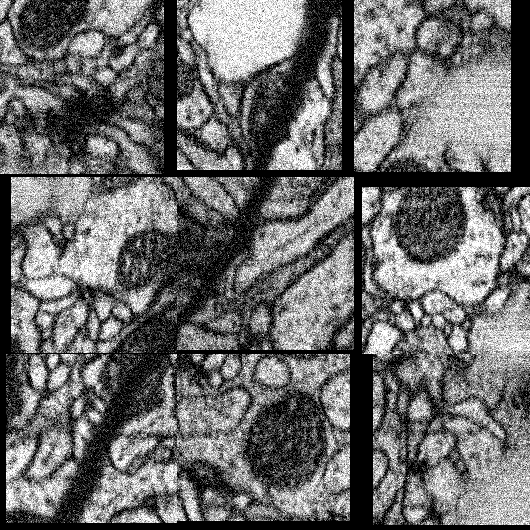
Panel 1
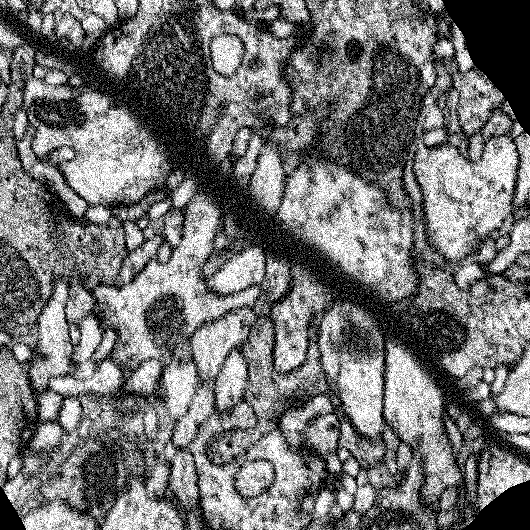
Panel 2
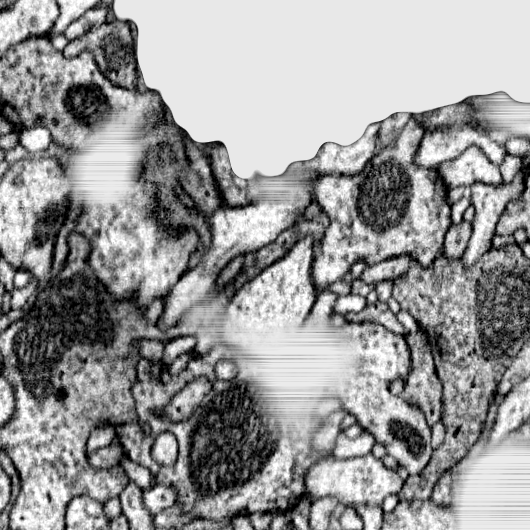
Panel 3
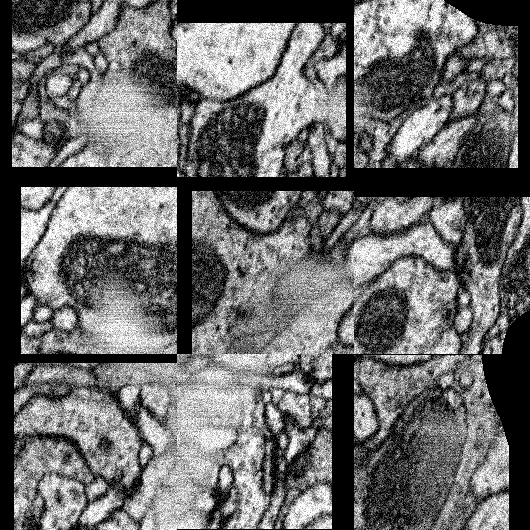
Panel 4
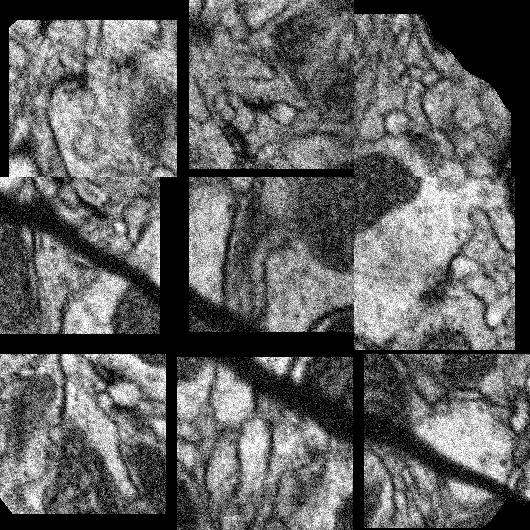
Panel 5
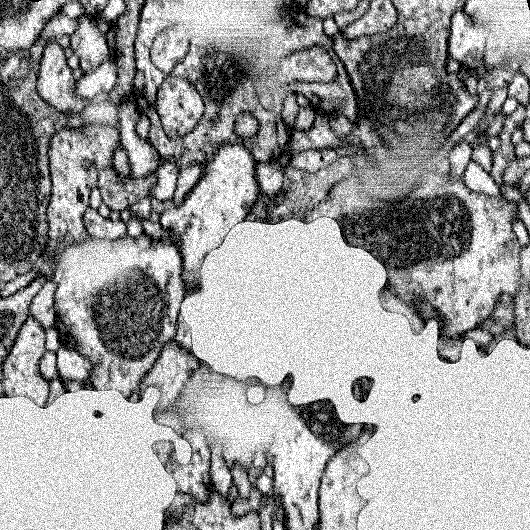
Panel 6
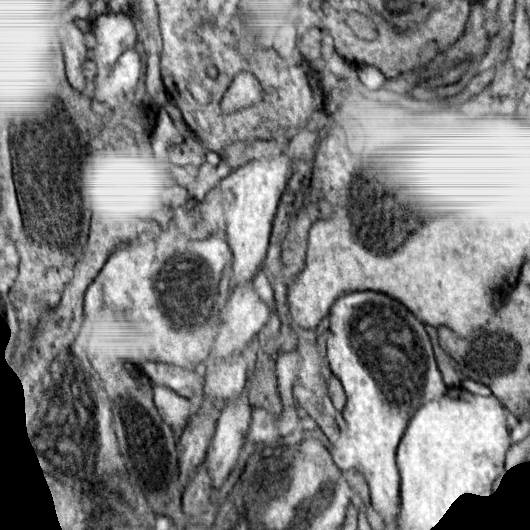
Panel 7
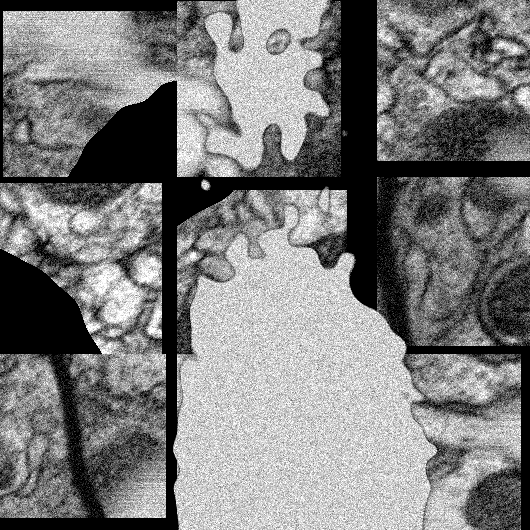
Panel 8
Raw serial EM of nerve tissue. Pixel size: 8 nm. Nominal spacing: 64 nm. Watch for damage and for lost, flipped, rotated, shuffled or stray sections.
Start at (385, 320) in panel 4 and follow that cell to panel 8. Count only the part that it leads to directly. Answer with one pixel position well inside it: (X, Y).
(505, 518)

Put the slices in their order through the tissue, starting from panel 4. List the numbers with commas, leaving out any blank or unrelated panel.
4, 7, 5, 6, 1, 8, 3, 2

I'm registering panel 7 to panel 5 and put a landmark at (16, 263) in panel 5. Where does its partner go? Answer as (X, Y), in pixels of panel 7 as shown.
(75, 196)

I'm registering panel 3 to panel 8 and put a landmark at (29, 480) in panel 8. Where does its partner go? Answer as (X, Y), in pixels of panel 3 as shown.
(433, 428)

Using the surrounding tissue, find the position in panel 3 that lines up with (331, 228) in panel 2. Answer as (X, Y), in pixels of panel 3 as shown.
(133, 247)

